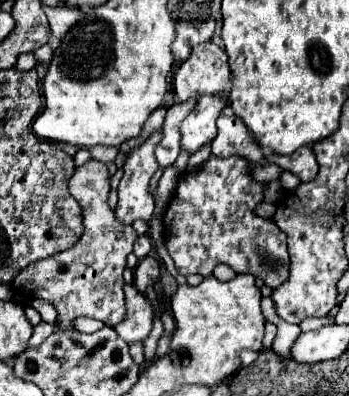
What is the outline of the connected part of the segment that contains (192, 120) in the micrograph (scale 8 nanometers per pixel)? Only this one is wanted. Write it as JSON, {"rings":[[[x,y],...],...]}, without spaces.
{"rings":[[[227,92],[219,96],[213,96],[213,94],[201,96],[201,100],[197,102],[197,108],[181,124],[181,134],[183,134],[181,146],[187,148],[189,152],[195,152],[201,144],[213,140],[217,134],[215,120],[227,108],[227,104],[229,104]]]}

